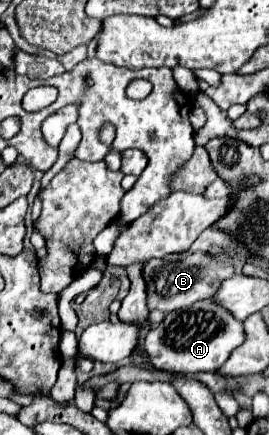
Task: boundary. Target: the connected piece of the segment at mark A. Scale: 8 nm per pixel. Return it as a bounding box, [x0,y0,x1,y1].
[144,299,244,373]

